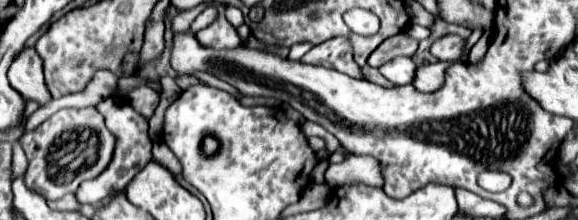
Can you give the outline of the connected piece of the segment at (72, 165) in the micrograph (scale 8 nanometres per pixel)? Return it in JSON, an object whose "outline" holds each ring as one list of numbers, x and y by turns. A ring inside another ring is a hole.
{"outline":[[94,107,62,109,48,121,20,137,20,145,30,161,24,183,30,191,36,191,48,201,56,201,68,193,74,193,86,179,100,175,114,153,114,135,106,129,104,117],[62,155,70,157,62,157]]}

